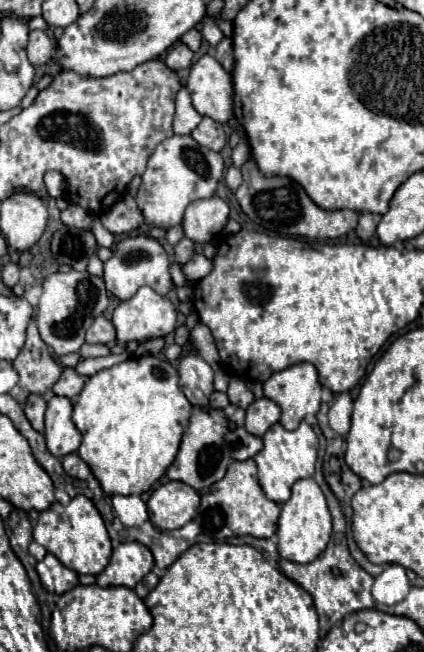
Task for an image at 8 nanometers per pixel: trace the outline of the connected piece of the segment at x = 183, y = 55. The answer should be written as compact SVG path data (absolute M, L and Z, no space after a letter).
M178 43L178 45L174 45L172 51L168 53L166 65L168 65L170 69L174 69L174 71L180 71L180 69L190 67L192 57L194 57L192 49L188 49L188 45L184 45L184 43Z

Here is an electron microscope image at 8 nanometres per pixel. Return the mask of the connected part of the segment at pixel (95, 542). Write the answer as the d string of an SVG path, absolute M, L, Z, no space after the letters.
M76 495L68 505L54 501L46 511L42 511L34 527L34 541L44 545L48 553L56 555L64 567L76 571L78 575L98 575L108 565L112 553L104 519L100 517L94 503L84 495Z

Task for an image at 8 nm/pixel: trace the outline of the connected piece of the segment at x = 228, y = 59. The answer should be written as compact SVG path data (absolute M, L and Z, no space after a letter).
M222 39L216 47L214 47L214 59L230 73L232 65L234 65L234 55L232 55L232 41L230 39Z

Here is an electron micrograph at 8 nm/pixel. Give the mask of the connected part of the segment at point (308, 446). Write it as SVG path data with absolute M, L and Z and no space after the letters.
M302 421L298 425L298 429L294 429L294 431L288 431L280 423L276 423L262 435L262 441L264 441L264 447L254 457L254 461L258 465L260 487L268 499L272 499L276 503L284 503L290 497L290 487L298 479L314 475L314 463L318 457L318 437L312 431L312 427L306 421Z

